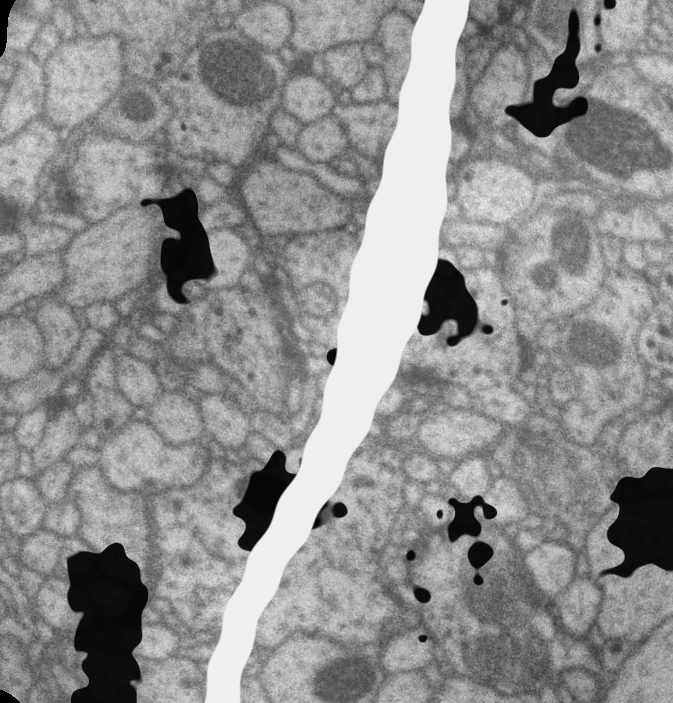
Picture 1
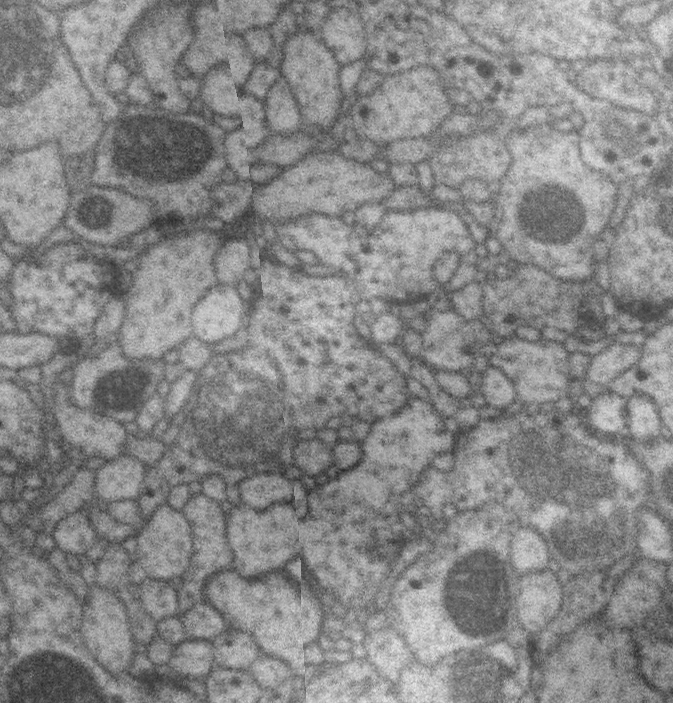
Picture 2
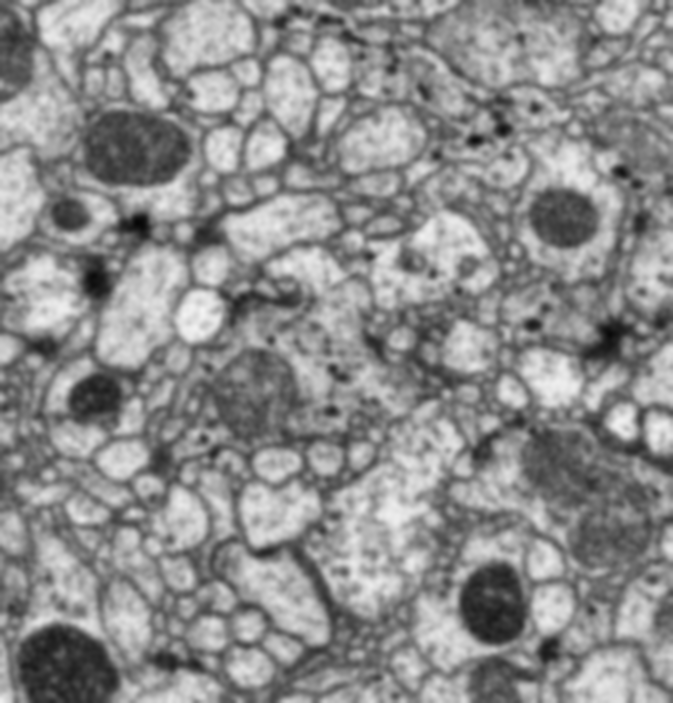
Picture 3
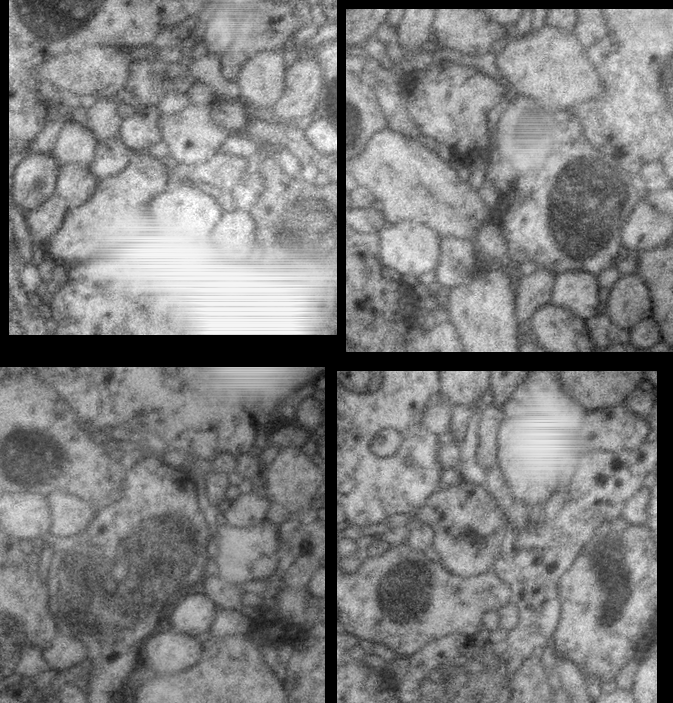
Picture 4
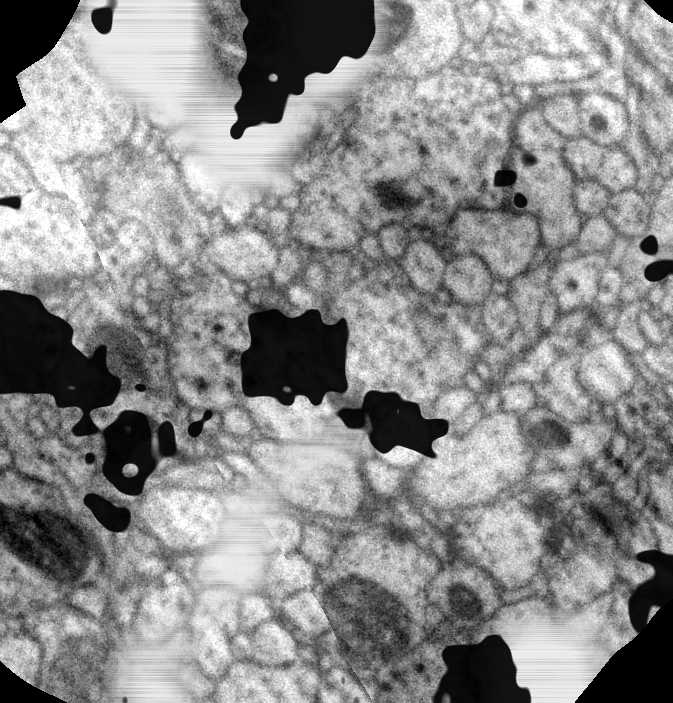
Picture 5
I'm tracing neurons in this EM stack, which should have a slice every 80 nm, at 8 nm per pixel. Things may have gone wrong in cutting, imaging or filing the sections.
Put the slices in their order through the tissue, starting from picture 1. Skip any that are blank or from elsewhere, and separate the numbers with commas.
1, 5, 4, 3, 2

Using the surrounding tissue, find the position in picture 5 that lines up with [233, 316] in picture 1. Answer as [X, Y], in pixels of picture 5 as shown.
[397, 372]

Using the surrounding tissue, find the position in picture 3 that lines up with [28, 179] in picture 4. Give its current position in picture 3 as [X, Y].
[251, 677]

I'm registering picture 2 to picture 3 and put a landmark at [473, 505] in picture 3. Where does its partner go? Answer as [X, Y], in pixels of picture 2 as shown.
[455, 503]

